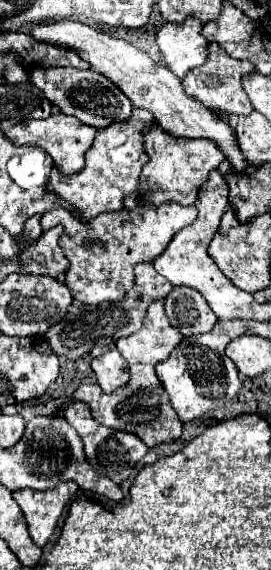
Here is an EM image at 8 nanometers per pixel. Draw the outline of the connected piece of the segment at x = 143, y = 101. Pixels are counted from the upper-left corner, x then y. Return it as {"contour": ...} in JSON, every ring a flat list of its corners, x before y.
{"contour":[[60,21,52,25,34,25,30,33,36,41,52,43,52,45,64,45,68,49,74,49,84,61,92,65,98,73,104,73,110,81,114,81,126,97,142,109,148,109,154,113,156,123,174,137,188,137,188,139,210,139,214,141,222,153,226,155,230,169,236,173,246,173,248,165,246,159,238,147,238,139,234,133,234,127,214,109,202,105,198,99,190,97,182,89,180,77,176,77,166,65,152,61,144,51,136,49,134,45,116,39,112,35,106,35,102,31,96,31,88,25,76,23,76,21]]}

